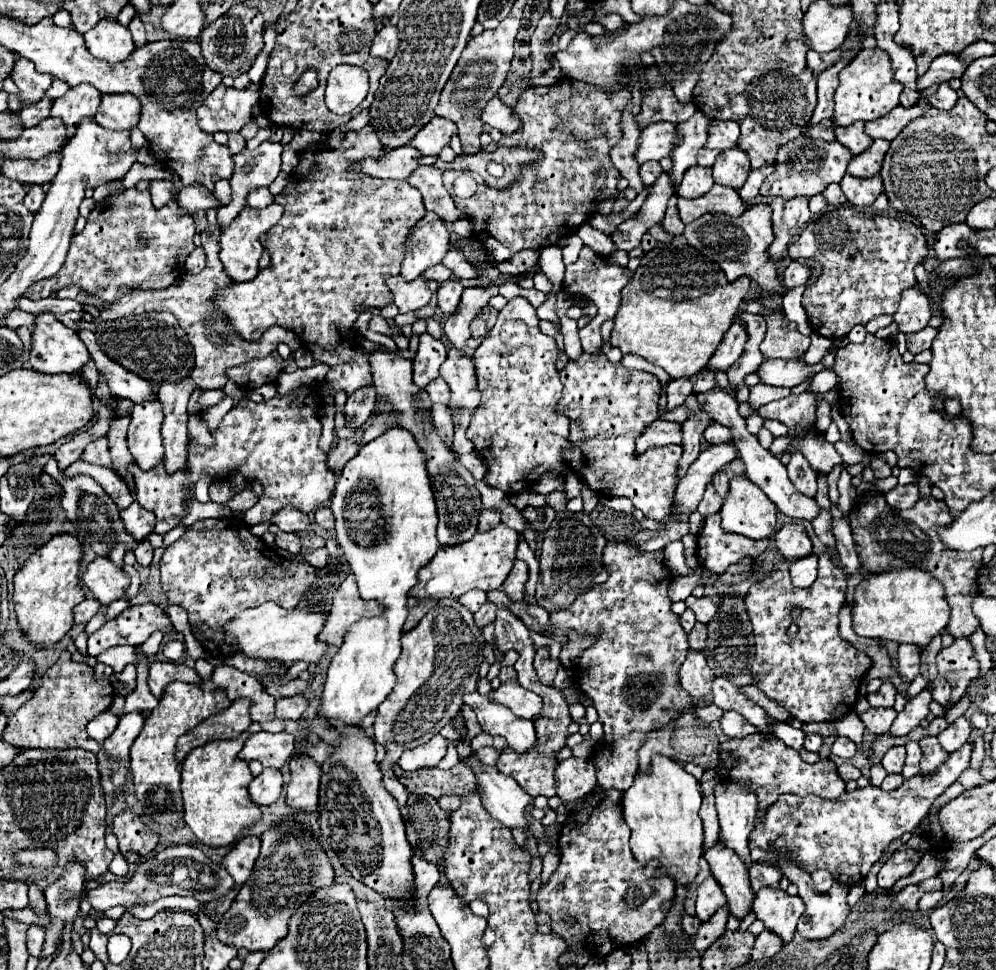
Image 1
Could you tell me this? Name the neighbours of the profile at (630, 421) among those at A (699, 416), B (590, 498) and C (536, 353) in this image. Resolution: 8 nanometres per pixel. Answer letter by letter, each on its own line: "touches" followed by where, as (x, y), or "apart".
A: touches (678, 468)
B: touches (591, 488)
C: touches (567, 418)

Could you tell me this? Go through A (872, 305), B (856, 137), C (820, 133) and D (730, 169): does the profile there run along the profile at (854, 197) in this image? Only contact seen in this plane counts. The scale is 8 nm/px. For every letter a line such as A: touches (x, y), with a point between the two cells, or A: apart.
A: touches (858, 208)
B: apart
C: apart
D: apart

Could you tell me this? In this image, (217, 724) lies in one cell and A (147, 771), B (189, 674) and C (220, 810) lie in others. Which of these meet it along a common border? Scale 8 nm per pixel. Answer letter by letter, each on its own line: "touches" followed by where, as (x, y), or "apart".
A: touches (193, 729)
B: apart
C: touches (217, 739)

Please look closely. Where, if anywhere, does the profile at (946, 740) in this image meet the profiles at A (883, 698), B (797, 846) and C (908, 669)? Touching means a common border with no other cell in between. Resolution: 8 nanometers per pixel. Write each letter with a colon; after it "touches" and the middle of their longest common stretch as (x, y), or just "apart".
A: apart
B: touches (959, 747)
C: apart

